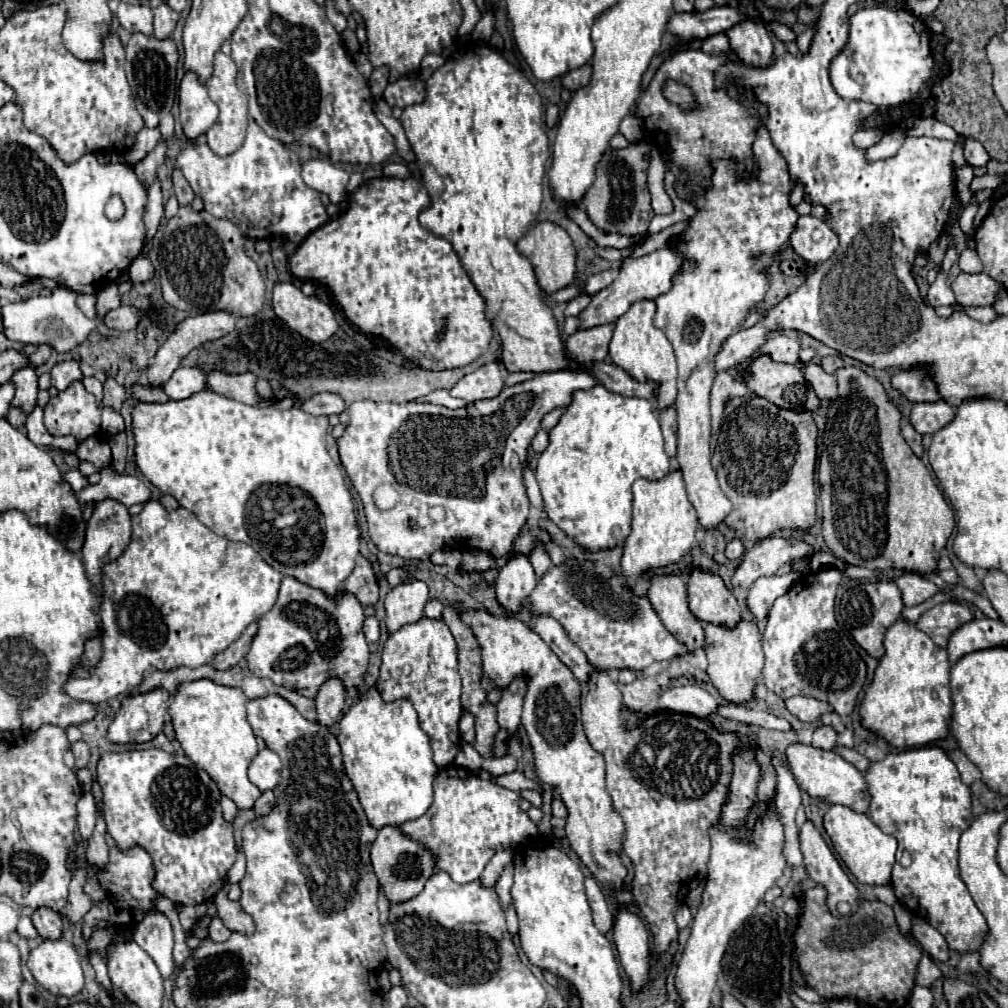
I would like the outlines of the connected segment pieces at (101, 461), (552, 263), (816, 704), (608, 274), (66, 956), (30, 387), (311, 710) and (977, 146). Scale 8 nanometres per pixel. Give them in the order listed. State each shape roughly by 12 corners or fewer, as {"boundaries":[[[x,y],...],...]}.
{"boundaries":[[[89,436],[79,444],[79,460],[97,470],[111,464],[111,448],[105,436]],[[559,224],[517,242],[547,294],[575,280],[577,250]],[[793,696],[787,710],[801,722],[815,722],[829,710],[827,702]],[[605,270],[585,284],[589,294],[597,294],[617,278],[619,270]],[[43,940],[27,968],[51,994],[83,988],[79,954],[67,940]],[[23,368],[11,378],[13,406],[31,414],[37,406],[37,374]],[[275,688],[309,722],[315,720],[315,702],[289,688]],[[965,140],[969,166],[987,166],[991,156],[977,140]]]}

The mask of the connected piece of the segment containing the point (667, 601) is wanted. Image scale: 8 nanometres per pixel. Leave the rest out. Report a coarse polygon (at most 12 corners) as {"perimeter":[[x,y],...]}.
{"perimeter":[[685,572],[655,574],[647,598],[665,628],[697,650],[703,628],[687,606]]}

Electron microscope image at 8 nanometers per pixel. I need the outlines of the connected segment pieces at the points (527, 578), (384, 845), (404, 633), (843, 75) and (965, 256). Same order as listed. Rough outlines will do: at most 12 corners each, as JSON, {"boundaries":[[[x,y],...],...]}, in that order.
{"boundaries":[[[527,554],[497,576],[497,600],[517,612],[537,584]],[[397,826],[379,830],[371,864],[389,904],[417,896],[437,868]],[[443,620],[383,646],[377,690],[411,700],[447,766],[461,748],[461,676]],[[863,8],[829,64],[841,98],[911,104],[943,70],[925,22]],[[966,248],[958,260],[961,271],[976,274],[983,264],[975,250]]]}

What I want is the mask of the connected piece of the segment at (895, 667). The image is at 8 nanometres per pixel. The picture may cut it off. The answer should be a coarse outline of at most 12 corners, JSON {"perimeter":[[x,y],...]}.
{"perimeter":[[899,618],[859,708],[897,748],[947,736],[947,650]]}

